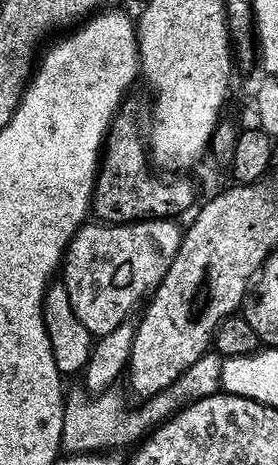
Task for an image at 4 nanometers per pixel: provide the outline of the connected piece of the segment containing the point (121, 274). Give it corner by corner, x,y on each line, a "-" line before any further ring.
146,218
117,226
106,226
102,222
92,220
77,230
70,240
68,249
64,251
62,281
66,292
70,292
70,304
74,308
74,316
78,316
82,324
86,324
91,334
99,336
114,332
114,328
118,328
133,317
132,313
133,315
137,313
141,303
156,289
156,285
166,276
180,247
182,230
181,227
176,227
176,224
170,218

